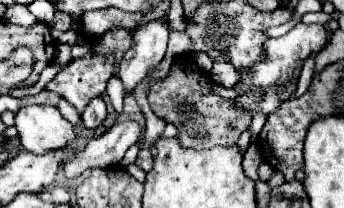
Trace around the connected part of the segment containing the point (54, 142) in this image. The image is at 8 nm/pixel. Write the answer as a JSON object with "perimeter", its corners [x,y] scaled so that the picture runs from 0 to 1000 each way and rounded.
{"perimeter":[[[87,505],[52,524],[47,620],[64,707],[99,745],[192,716],[221,668],[215,601],[192,582],[163,514],[134,505]]]}

